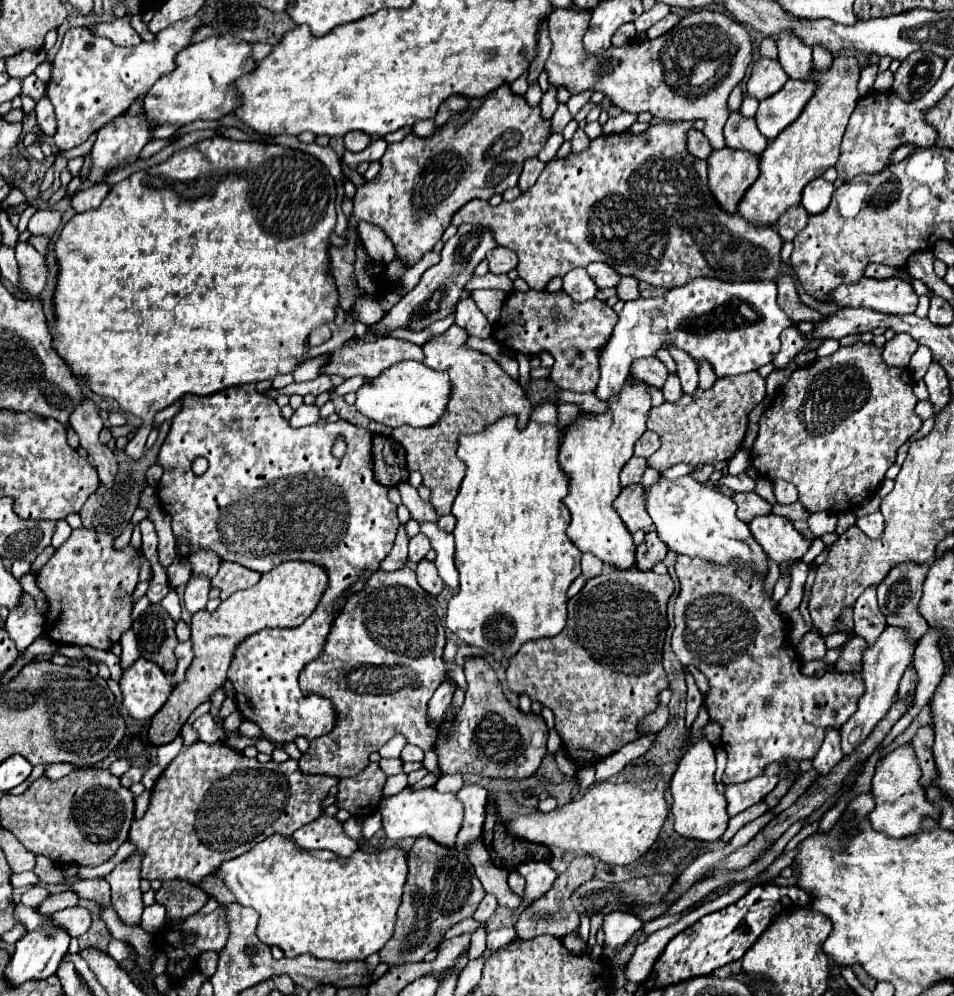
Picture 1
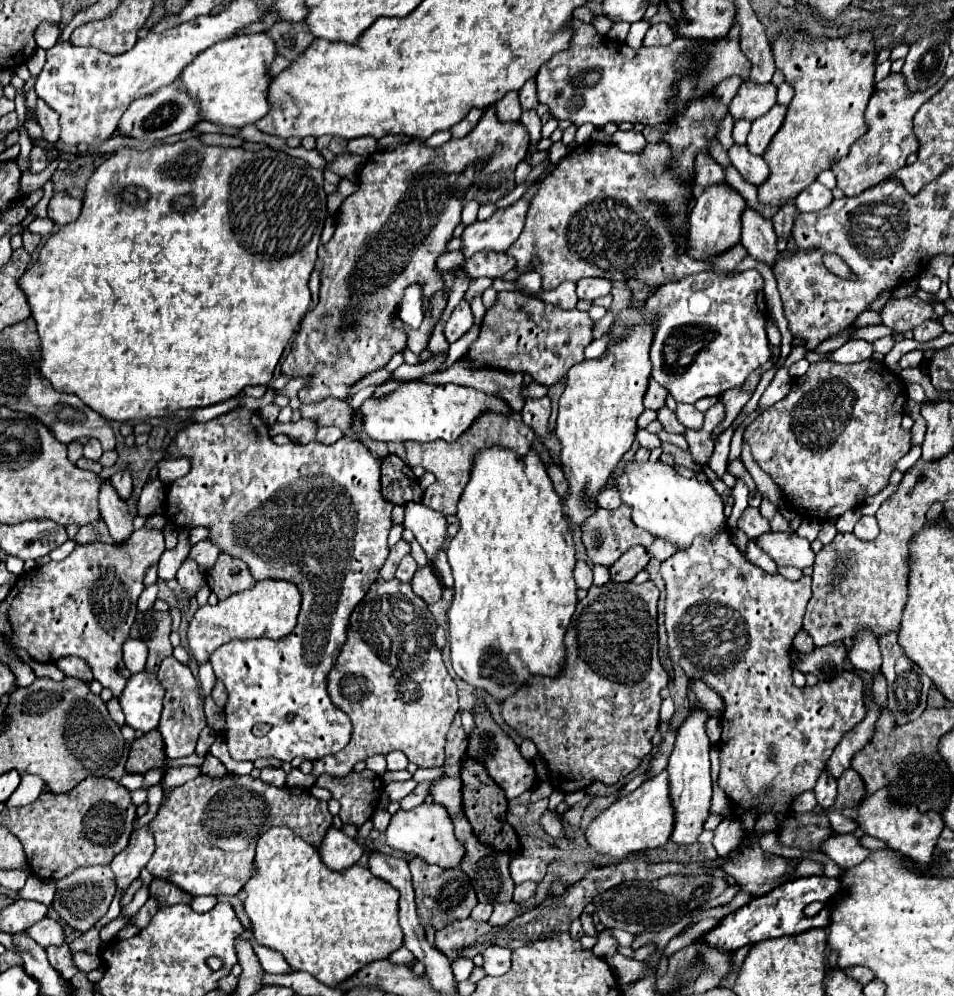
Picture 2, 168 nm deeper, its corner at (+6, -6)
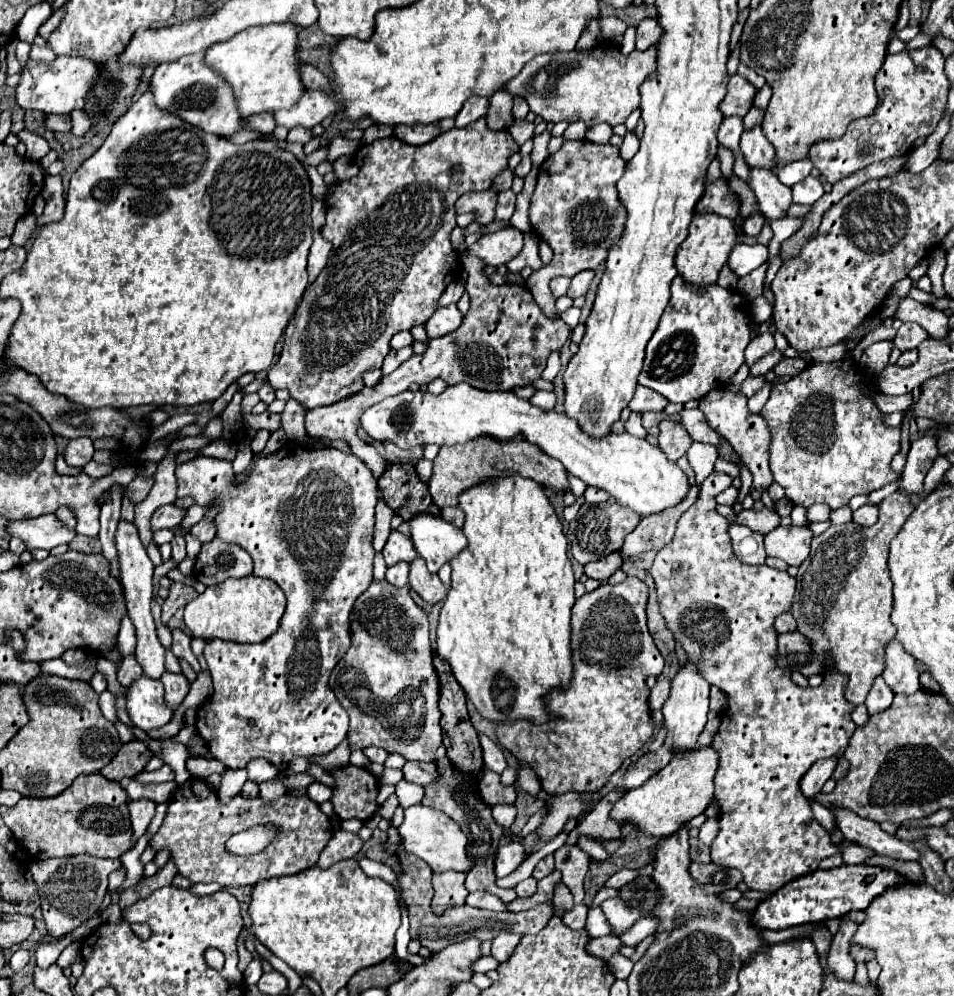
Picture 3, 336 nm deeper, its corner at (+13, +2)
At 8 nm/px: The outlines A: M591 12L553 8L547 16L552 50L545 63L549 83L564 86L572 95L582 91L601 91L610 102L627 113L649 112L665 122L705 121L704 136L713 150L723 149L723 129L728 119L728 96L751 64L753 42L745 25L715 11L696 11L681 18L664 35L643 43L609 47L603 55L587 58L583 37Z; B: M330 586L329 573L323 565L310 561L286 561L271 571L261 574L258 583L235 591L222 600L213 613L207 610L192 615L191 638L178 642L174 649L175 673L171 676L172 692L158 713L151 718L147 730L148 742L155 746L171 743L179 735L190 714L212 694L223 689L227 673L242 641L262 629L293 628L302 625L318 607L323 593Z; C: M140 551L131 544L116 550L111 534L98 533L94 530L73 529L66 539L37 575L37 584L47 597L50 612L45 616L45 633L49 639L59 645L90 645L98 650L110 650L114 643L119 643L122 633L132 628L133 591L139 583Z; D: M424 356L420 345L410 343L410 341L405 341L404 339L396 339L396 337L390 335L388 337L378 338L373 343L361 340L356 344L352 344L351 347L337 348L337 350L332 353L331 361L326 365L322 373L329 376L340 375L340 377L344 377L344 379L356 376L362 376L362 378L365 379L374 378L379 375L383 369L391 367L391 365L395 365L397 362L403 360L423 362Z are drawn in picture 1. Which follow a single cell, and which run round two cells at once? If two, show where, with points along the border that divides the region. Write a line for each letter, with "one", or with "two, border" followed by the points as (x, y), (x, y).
A: one
B: two, border (191, 638), (193, 657), (184, 671), (184, 678), (179, 683), (173, 685)
C: one
D: one

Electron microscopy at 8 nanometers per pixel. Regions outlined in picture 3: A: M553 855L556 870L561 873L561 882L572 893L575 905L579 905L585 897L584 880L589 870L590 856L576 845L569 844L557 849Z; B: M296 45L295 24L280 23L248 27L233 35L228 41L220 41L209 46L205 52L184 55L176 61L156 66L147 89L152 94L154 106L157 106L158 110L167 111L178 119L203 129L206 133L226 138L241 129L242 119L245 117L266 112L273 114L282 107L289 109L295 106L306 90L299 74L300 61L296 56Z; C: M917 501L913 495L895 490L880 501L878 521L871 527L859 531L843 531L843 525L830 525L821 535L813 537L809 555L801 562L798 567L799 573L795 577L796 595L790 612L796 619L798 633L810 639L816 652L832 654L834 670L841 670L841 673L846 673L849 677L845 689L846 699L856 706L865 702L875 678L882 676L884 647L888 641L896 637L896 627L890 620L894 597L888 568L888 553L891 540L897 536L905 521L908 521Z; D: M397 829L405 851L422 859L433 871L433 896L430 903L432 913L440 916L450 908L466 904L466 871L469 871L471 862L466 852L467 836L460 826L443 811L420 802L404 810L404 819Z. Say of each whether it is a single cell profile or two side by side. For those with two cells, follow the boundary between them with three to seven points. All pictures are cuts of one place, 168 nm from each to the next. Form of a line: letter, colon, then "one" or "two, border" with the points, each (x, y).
A: one
B: two, border (204, 52), (204, 64), (214, 70), (229, 86), (233, 95), (233, 103), (243, 118)
C: one
D: two, border (433, 872), (442, 872), (449, 869), (465, 872)

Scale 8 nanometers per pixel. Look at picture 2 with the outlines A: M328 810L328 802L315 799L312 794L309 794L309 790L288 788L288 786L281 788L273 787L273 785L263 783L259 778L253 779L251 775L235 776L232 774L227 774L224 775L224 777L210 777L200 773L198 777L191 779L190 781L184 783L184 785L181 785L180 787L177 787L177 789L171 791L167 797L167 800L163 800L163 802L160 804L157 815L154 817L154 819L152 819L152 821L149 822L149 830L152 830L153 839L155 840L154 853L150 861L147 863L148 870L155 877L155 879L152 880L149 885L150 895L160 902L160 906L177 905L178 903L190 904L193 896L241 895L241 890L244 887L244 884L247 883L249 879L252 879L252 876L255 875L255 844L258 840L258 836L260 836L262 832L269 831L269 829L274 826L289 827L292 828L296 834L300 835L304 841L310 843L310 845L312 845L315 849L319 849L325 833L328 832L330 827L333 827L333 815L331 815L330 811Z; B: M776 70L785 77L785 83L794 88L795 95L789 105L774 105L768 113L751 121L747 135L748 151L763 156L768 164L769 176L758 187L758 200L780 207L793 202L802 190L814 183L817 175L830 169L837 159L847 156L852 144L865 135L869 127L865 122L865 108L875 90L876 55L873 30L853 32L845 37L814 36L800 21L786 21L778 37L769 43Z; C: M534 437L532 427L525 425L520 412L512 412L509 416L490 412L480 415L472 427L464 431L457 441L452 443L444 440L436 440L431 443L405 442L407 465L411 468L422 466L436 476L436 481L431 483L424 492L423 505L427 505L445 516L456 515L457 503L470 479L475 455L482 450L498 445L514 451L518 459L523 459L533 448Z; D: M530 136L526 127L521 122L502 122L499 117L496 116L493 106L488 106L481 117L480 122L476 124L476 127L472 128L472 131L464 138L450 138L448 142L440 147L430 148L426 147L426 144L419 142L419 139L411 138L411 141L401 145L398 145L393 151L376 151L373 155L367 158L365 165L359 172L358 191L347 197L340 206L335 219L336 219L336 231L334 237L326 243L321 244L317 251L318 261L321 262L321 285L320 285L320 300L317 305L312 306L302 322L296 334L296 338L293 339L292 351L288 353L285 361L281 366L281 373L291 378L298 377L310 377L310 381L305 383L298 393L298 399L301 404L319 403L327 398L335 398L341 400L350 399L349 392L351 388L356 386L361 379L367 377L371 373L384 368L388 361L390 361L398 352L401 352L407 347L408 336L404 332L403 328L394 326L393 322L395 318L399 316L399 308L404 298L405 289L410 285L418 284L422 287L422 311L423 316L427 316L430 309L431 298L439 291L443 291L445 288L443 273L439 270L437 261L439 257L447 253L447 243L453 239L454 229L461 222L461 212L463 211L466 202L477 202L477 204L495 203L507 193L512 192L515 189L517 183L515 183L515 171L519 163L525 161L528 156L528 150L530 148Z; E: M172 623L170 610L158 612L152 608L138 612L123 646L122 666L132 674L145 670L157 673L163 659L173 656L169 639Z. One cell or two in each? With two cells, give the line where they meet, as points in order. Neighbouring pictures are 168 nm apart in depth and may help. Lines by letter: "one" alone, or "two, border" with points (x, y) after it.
A: two, border (155, 878), (168, 880), (193, 895)
B: two, border (787, 107), (785, 116), (771, 137), (771, 141), (763, 155)
C: one
D: one
E: two, border (129, 637), (139, 639), (147, 647), (145, 669)

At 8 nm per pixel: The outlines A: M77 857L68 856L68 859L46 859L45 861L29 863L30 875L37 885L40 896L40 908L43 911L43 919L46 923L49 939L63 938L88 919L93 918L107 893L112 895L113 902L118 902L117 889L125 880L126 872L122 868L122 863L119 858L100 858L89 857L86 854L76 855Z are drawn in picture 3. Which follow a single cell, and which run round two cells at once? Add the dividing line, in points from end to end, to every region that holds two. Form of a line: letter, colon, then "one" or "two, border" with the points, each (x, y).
A: two, border (121, 867), (116, 868), (108, 875), (106, 879), (108, 892)

